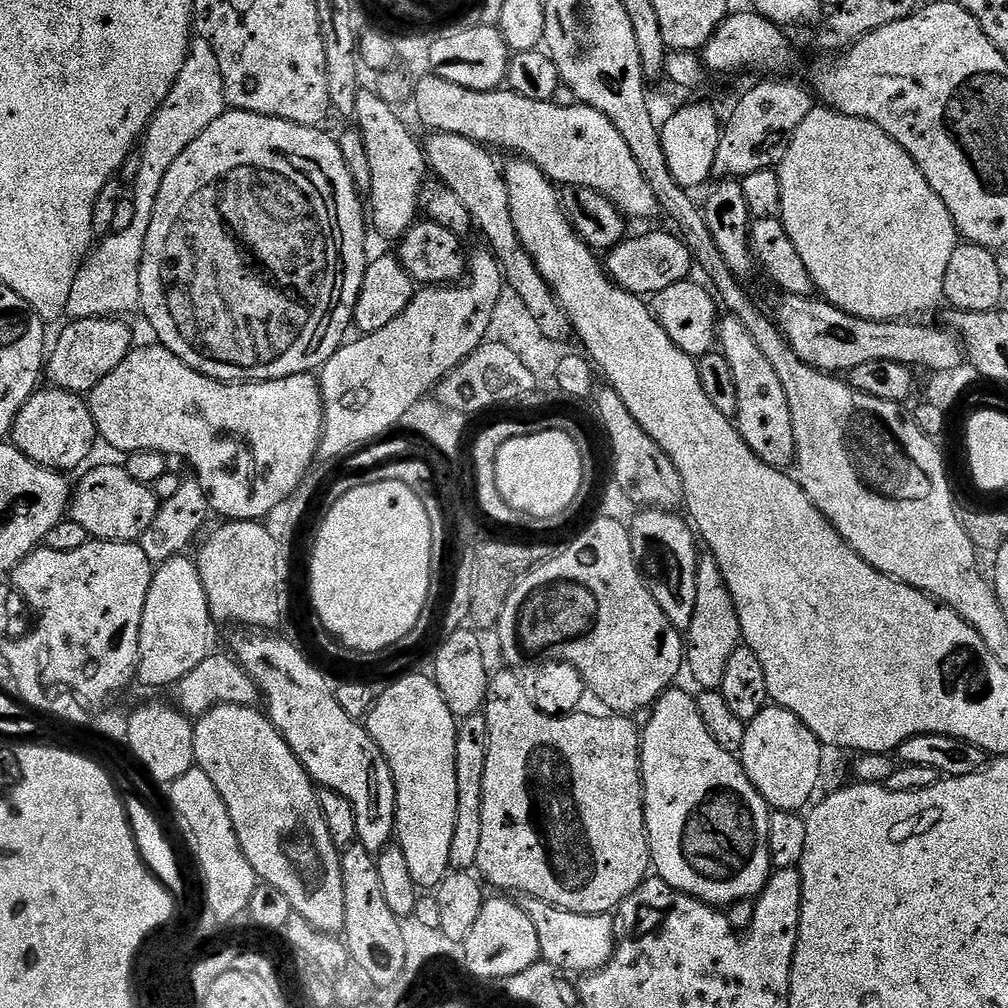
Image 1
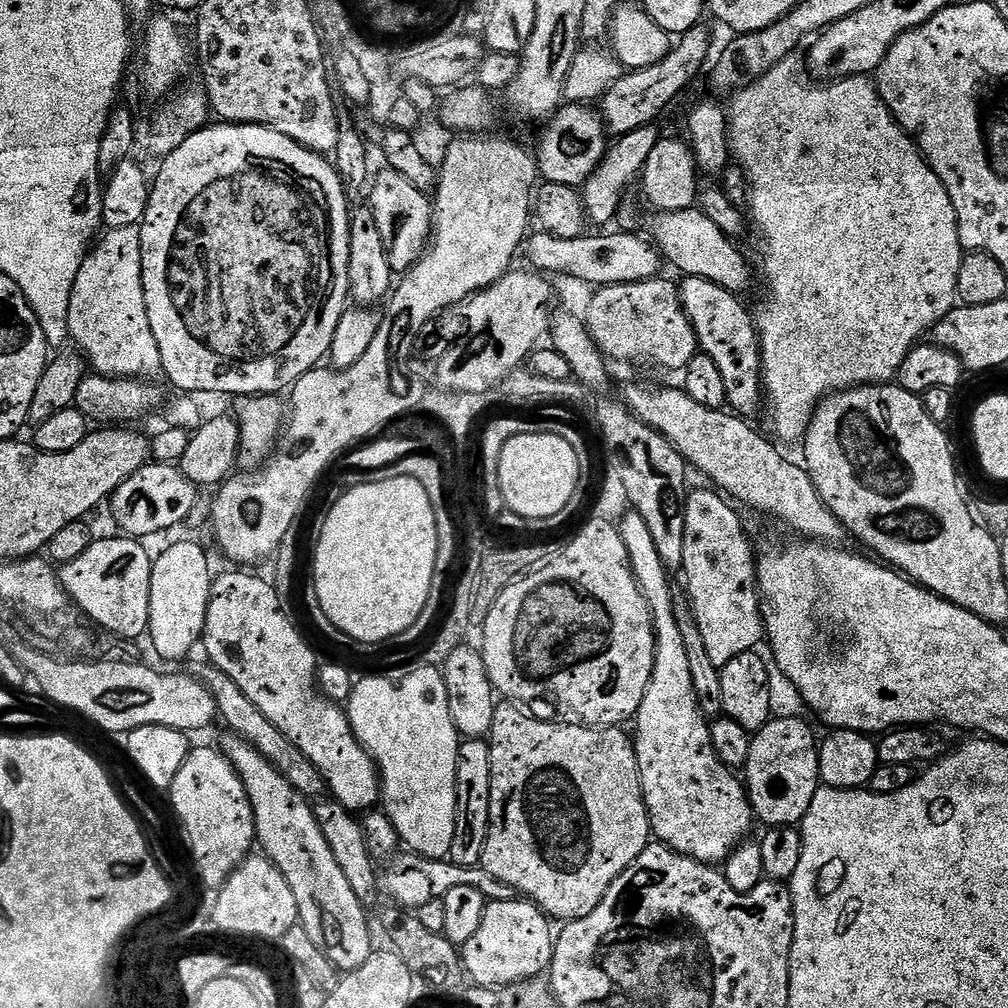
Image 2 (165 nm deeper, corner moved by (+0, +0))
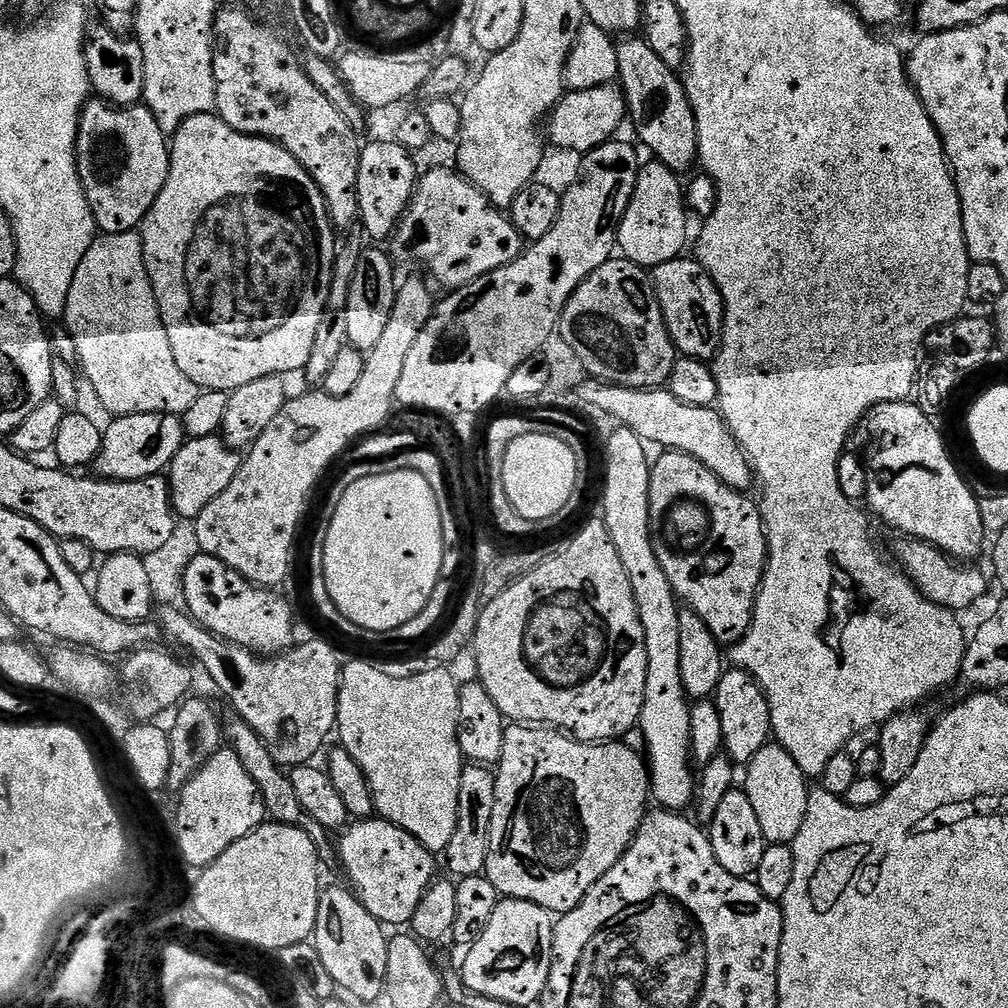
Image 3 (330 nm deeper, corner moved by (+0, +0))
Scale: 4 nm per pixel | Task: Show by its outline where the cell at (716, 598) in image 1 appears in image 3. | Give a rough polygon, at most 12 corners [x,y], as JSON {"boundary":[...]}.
{"boundary":[[698,458],[651,465],[650,534],[721,646],[750,630],[760,506]]}

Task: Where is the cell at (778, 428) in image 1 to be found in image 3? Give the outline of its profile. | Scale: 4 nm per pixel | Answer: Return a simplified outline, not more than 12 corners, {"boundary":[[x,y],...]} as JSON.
{"boundary":[[699,260],[650,279],[677,353],[720,351],[724,303]]}

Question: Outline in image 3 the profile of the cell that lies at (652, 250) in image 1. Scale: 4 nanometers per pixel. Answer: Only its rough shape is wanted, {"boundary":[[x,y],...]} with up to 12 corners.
{"boundary":[[459,171],[419,177],[397,261],[455,290],[526,241]]}

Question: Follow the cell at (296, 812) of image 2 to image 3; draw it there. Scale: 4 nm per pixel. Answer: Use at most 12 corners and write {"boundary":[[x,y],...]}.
{"boundary":[[347,887],[320,893],[314,943],[337,989],[388,986],[381,924]]}

